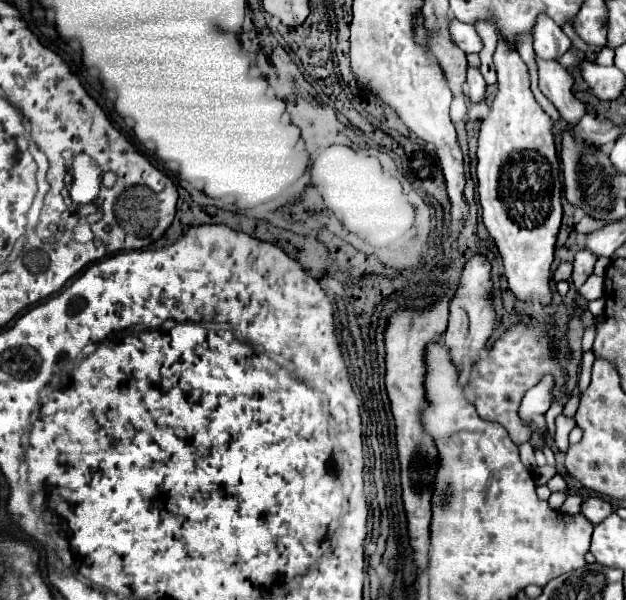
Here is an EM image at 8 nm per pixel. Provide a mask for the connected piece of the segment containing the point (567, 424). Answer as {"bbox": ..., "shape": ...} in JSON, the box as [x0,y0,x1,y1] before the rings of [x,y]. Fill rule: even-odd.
{"bbox":[556,414,576,452],"shape":[[[562,414],[556,418],[556,446],[560,448],[560,452],[568,450],[568,434],[574,426],[576,426],[574,418],[564,418]]]}

